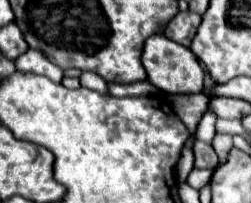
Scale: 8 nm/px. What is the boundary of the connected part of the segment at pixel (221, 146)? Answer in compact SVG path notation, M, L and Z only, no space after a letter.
M216 132L214 140L212 140L212 146L214 146L216 154L218 154L220 164L224 164L226 158L228 158L228 152L230 152L230 148L232 148L232 136L230 136L230 134L218 134L218 132Z

